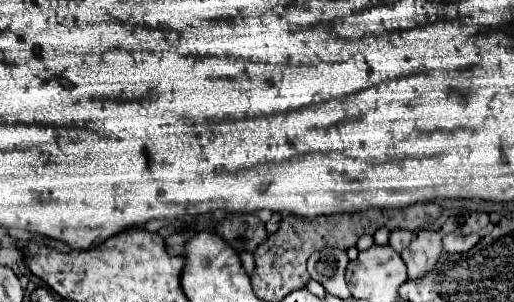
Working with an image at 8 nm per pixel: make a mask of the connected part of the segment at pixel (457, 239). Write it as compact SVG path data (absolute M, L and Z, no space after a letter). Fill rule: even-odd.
M448 234L442 238L442 244L444 244L444 250L454 254L454 252L464 252L464 236L460 234Z

